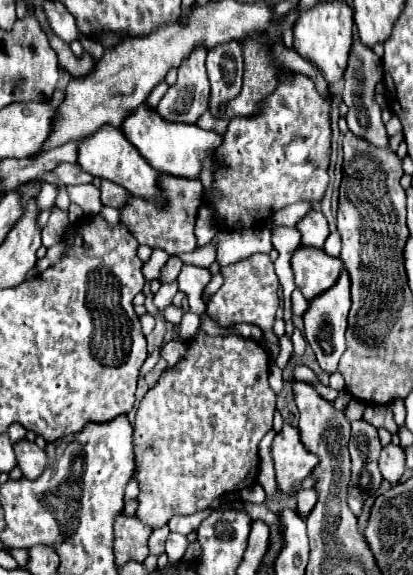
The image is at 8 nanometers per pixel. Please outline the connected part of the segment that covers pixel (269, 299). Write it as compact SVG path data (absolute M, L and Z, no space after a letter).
M251 255L227 267L221 267L221 275L225 283L211 297L211 305L207 305L207 315L221 327L239 325L239 323L255 323L263 329L269 343L279 343L279 337L273 333L275 311L279 307L279 277L275 275L273 261L269 255Z

